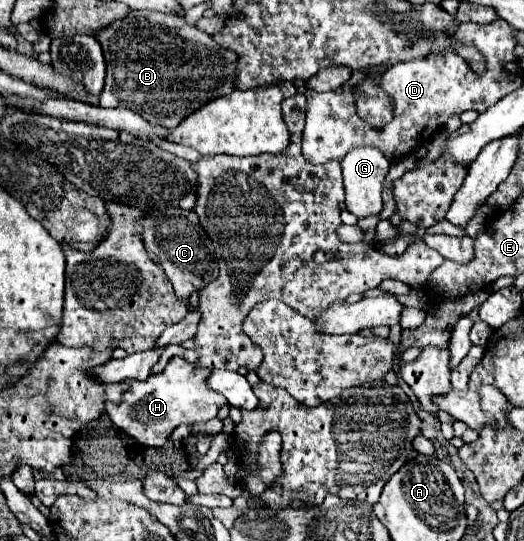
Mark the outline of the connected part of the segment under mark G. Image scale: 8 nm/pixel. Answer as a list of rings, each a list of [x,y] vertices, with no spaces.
[[[352,147],[342,159],[346,207],[358,219],[382,211],[382,185],[390,163],[378,147]]]

